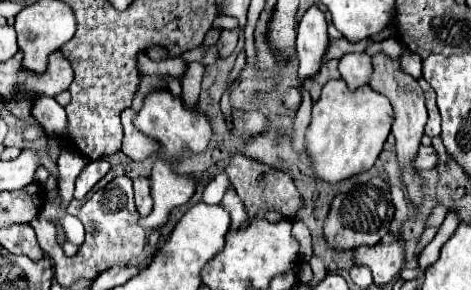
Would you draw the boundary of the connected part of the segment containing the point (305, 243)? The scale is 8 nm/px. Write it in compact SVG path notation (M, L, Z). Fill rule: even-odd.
M299 219L293 223L292 235L300 244L300 254L303 255L301 256L302 260L308 262L313 254L312 236L302 220Z

